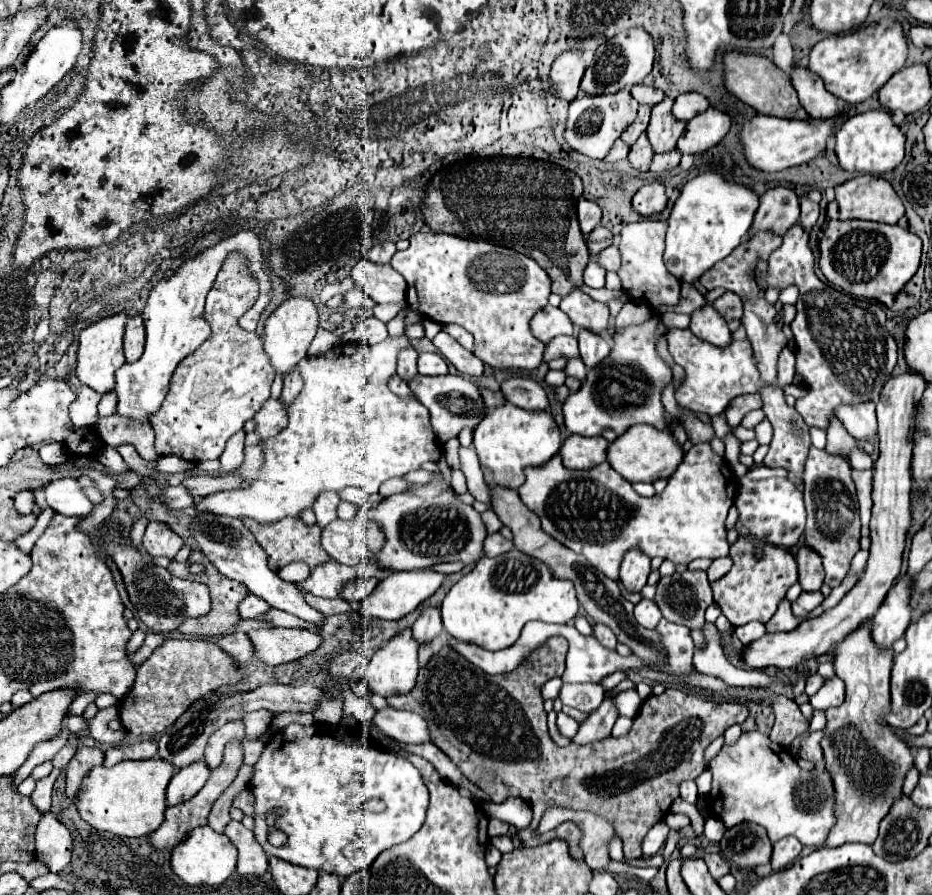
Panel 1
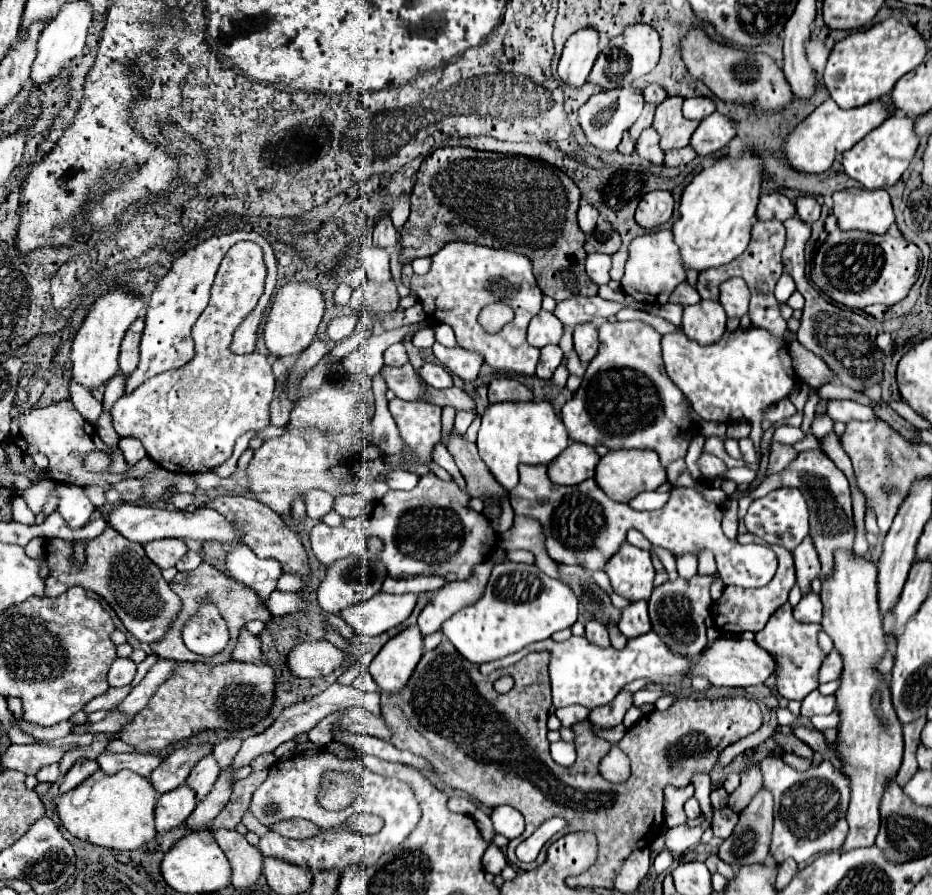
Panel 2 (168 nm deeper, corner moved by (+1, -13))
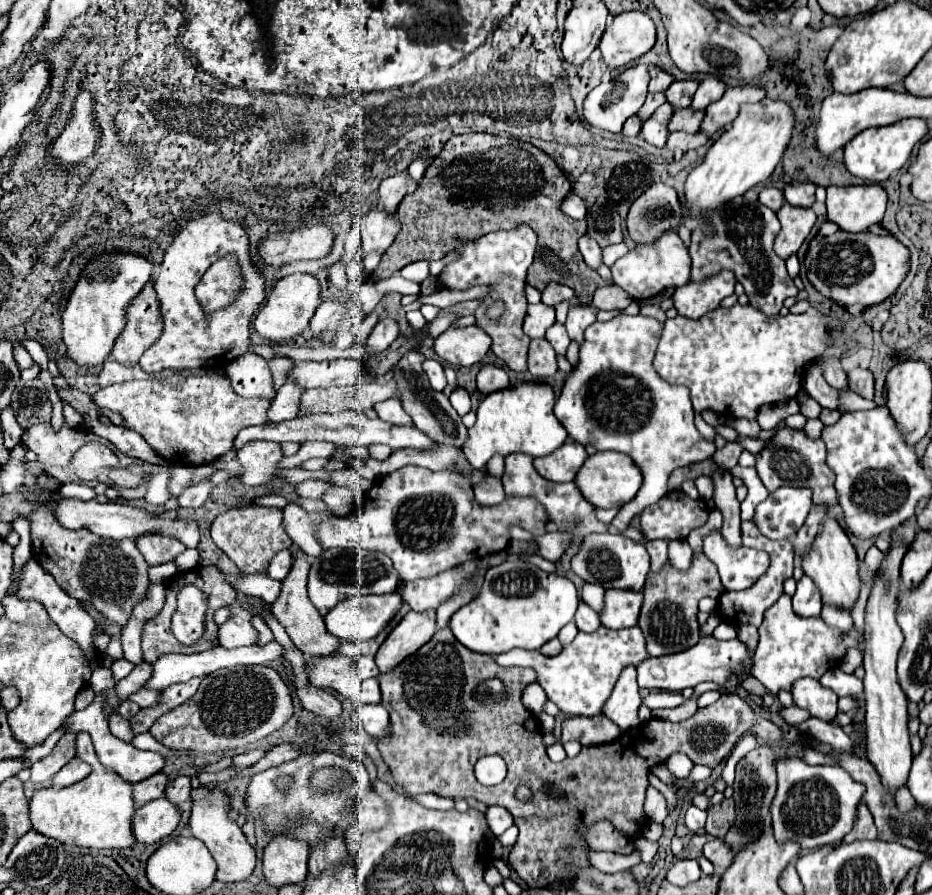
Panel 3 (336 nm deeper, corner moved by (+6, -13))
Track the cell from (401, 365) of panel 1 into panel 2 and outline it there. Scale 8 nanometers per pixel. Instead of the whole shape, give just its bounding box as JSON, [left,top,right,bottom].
[384,344,408,366]

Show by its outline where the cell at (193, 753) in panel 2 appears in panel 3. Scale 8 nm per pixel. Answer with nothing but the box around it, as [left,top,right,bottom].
[133,772,169,806]

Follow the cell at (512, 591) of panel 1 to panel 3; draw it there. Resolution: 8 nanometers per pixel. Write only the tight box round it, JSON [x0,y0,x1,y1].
[449,560,577,656]

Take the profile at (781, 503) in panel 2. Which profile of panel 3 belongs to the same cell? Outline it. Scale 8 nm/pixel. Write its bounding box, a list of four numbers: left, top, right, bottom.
[753,486,811,540]

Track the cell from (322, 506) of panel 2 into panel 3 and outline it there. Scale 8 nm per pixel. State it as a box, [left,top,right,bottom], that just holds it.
[297,480,327,500]

